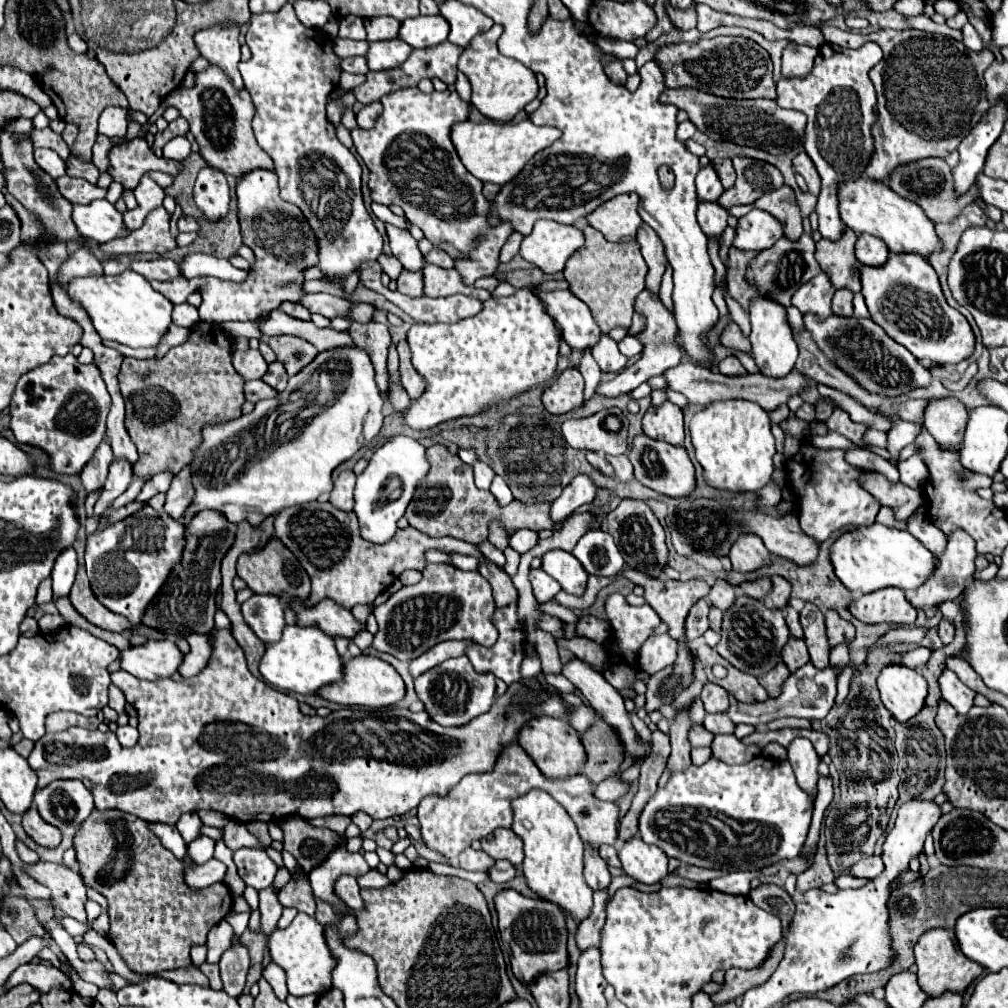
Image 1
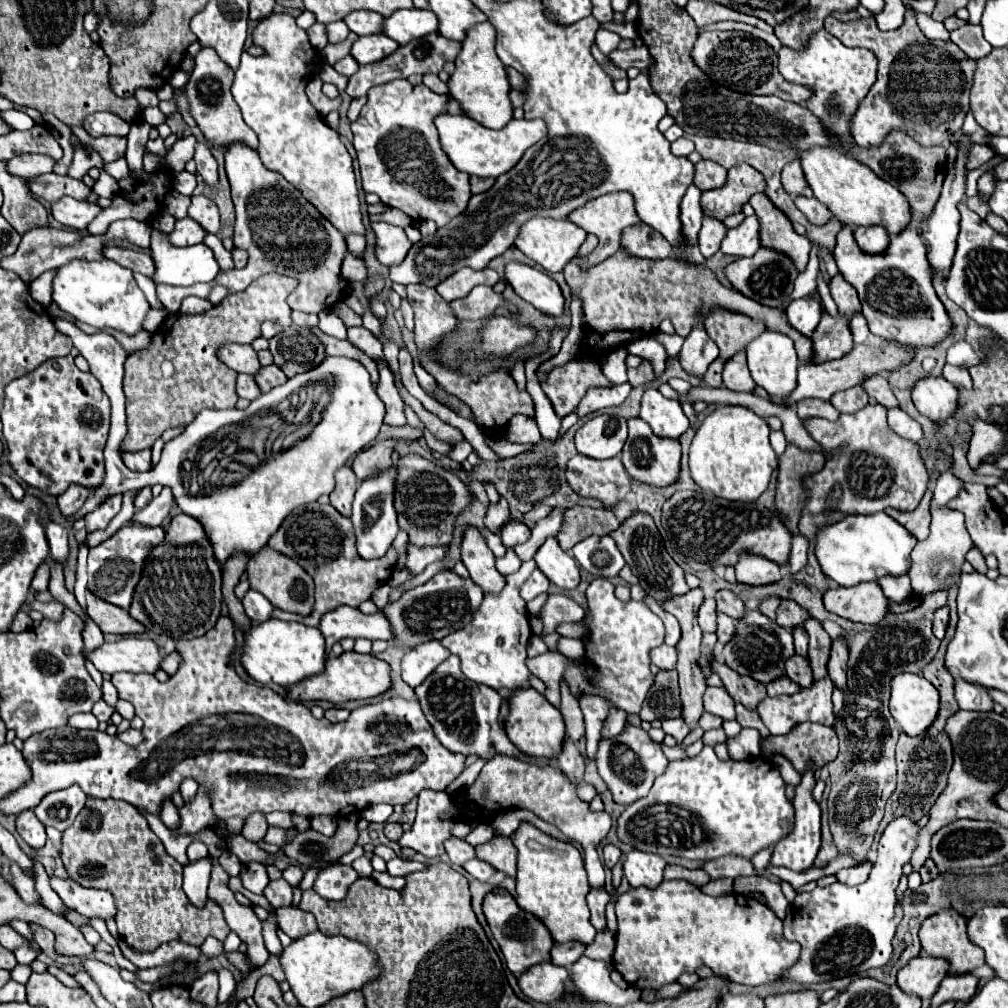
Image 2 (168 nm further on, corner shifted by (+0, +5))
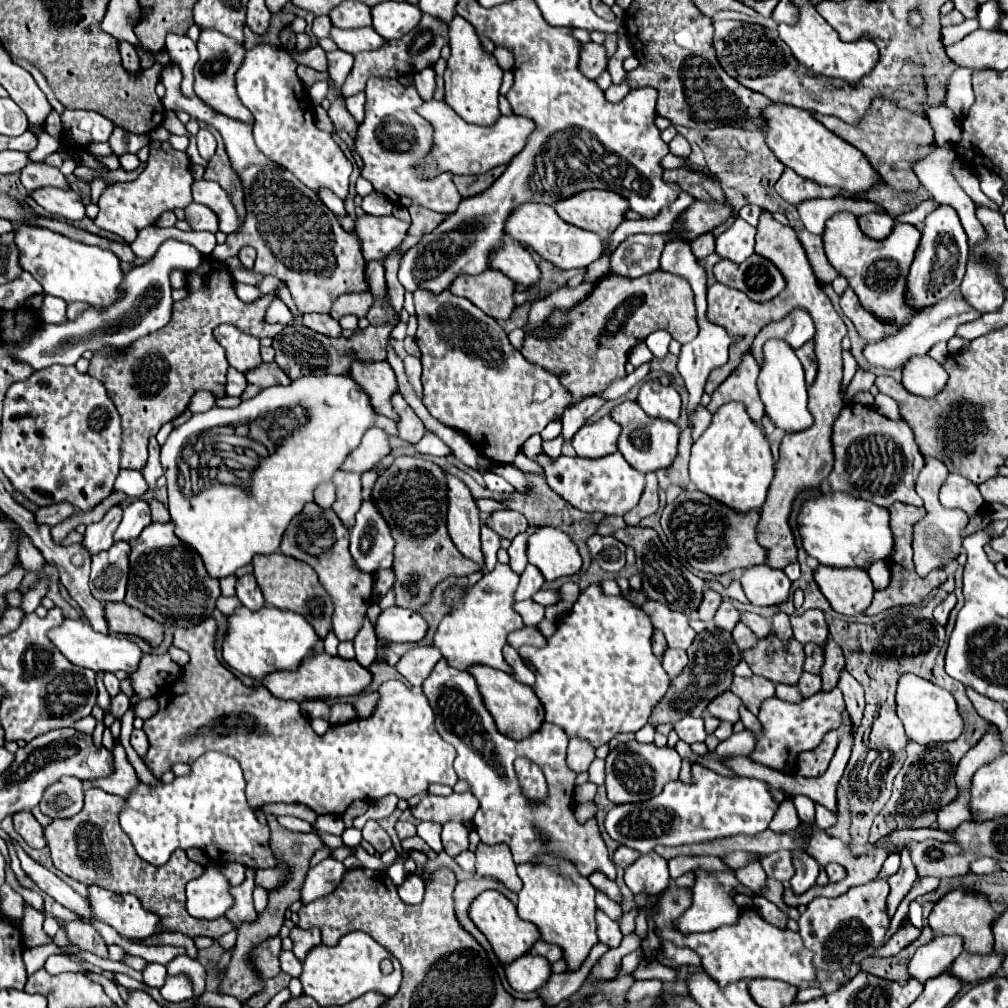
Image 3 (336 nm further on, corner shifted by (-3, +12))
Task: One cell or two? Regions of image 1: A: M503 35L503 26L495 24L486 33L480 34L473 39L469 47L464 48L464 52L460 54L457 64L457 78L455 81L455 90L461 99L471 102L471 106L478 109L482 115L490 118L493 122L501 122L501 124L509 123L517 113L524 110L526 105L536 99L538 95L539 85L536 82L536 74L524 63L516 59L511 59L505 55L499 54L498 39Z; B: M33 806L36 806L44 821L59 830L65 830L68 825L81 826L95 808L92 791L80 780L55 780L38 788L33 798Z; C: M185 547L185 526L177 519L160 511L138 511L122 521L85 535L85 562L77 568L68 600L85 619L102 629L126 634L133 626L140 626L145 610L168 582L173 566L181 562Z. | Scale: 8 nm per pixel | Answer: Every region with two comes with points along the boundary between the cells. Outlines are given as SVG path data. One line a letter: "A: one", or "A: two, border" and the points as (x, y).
A: two, border (459, 72), (469, 82), (471, 101)
B: one
C: two, border (84, 565), (88, 584), (93, 594), (110, 610), (122, 615), (132, 626)

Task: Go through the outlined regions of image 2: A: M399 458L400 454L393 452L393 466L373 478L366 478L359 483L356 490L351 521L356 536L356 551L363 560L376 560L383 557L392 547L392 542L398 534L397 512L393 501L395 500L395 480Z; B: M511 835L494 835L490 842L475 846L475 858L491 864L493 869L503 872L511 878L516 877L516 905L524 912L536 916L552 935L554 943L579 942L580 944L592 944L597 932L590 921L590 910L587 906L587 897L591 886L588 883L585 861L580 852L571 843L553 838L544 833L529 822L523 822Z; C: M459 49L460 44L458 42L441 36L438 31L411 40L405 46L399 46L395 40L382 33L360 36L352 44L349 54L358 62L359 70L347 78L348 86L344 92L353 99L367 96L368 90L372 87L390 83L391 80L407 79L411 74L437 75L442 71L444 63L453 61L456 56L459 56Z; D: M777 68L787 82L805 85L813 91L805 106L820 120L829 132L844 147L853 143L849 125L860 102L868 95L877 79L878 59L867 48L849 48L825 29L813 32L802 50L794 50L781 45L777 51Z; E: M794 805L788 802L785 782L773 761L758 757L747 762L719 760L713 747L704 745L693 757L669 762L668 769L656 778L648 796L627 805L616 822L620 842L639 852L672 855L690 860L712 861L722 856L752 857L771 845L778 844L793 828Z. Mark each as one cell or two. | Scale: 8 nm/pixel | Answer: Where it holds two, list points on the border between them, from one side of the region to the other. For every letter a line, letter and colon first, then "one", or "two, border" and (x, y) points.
A: one
B: two, border (511, 837), (511, 842), (516, 851), (515, 876)
C: two, border (399, 46), (392, 53), (376, 61), (359, 65)
D: one
E: one

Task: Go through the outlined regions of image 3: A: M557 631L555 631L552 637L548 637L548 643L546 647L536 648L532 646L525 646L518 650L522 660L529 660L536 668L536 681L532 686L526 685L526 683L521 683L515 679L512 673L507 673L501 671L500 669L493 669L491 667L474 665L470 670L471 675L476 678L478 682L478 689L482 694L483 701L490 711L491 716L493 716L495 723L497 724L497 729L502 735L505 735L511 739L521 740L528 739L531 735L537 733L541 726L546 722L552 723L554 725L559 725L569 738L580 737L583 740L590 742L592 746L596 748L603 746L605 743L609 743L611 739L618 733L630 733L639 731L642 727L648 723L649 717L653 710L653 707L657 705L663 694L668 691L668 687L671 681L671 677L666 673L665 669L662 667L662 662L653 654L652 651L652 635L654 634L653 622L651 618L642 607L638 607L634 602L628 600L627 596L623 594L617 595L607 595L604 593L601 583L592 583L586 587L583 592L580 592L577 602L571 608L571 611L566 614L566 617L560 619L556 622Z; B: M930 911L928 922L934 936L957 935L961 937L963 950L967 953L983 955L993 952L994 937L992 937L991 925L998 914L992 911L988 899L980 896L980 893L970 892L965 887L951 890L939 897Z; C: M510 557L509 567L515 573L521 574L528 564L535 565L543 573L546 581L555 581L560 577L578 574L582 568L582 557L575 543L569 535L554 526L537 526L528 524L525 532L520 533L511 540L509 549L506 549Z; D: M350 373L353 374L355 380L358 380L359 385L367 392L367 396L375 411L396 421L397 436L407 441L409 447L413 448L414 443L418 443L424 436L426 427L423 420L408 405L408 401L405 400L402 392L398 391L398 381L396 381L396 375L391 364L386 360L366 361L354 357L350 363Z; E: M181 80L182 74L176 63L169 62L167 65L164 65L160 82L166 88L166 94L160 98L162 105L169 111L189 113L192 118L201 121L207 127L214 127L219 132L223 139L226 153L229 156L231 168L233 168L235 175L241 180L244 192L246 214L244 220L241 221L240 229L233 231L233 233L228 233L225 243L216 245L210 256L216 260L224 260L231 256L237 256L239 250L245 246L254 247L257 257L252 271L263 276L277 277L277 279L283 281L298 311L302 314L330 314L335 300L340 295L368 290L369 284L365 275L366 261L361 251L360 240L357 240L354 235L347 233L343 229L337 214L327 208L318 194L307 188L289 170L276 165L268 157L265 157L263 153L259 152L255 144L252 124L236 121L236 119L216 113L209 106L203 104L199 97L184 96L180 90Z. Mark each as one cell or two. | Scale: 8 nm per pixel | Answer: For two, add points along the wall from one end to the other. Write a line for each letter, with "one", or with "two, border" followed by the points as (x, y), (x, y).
A: two, border (532, 685), (532, 690), (543, 707), (545, 722)
B: one
C: two, border (538, 526), (526, 540), (526, 557), (529, 563)
D: two, border (397, 390), (389, 397), (389, 402), (397, 416), (397, 421)
E: one

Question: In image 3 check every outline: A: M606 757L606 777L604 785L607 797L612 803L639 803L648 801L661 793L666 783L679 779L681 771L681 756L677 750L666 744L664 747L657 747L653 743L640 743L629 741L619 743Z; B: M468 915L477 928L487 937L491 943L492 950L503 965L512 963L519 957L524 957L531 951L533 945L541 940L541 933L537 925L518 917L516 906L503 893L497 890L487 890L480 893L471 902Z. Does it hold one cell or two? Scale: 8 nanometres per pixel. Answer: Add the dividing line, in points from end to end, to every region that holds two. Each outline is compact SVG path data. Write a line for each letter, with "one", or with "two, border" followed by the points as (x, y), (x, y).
A: one
B: one

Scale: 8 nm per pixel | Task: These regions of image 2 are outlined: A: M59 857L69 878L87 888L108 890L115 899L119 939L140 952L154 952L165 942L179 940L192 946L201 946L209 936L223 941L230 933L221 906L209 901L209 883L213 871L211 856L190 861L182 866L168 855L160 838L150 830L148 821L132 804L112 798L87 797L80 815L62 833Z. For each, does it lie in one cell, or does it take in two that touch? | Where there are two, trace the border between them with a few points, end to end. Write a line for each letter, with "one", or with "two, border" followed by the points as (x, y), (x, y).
A: two, border (183, 866), (182, 888), (187, 899), (197, 907), (209, 902)

